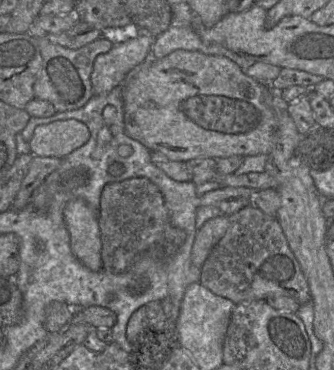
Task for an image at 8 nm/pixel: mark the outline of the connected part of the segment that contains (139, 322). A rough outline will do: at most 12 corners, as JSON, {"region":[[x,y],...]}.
{"region":[[149,302],[130,317],[126,338],[132,344],[146,329],[164,329],[161,302]]}

